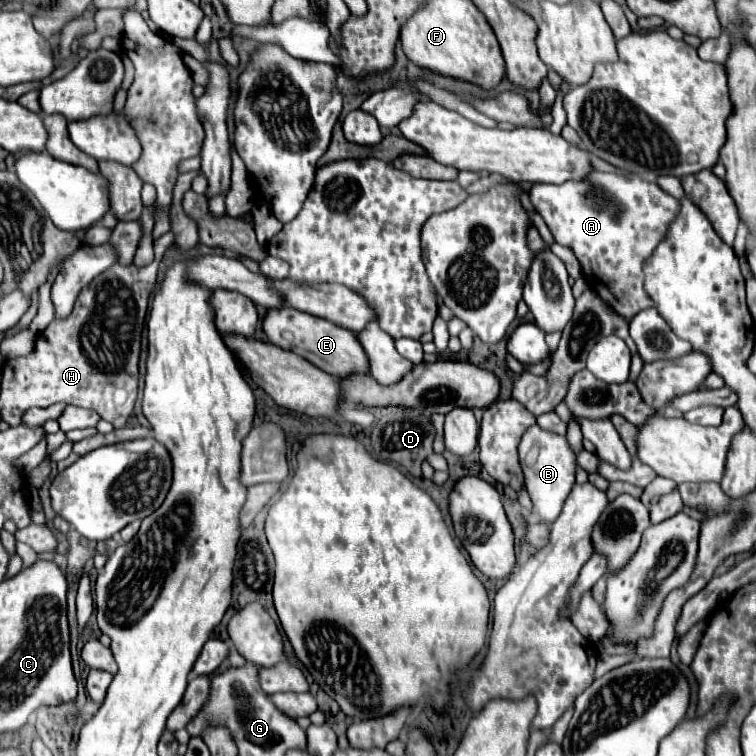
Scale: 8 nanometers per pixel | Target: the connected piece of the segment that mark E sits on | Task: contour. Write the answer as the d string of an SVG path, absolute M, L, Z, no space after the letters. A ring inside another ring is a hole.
M269 308L263 318L263 332L269 342L281 346L283 350L297 352L301 358L309 360L317 368L329 372L331 376L345 378L353 372L367 372L369 362L365 356L365 350L361 348L357 336L351 330L345 330L329 320L299 312L295 308Z

